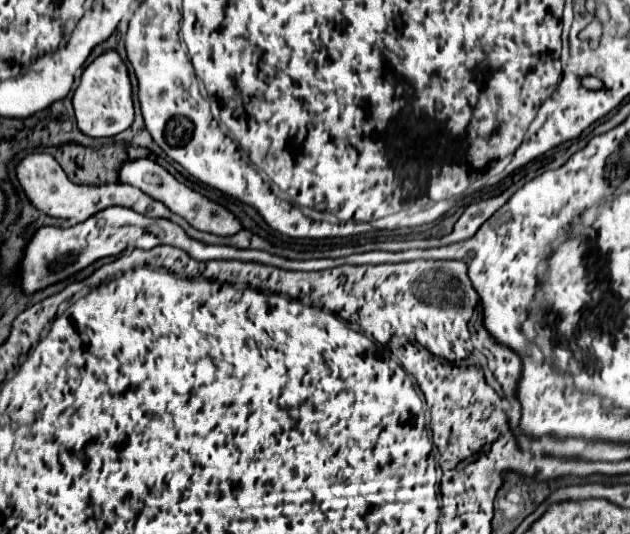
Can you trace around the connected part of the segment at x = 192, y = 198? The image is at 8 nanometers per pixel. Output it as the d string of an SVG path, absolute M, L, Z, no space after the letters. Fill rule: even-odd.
M135 158L135 160L125 160L121 162L119 170L119 182L121 184L131 184L143 192L147 192L151 198L163 202L171 212L183 216L193 228L199 228L203 232L211 232L211 234L219 234L219 236L231 236L235 232L241 230L239 220L221 204L207 200L205 196L201 196L199 192L187 188L185 184L181 184L179 180L175 180L163 166L159 166L157 162L149 160L149 158Z

